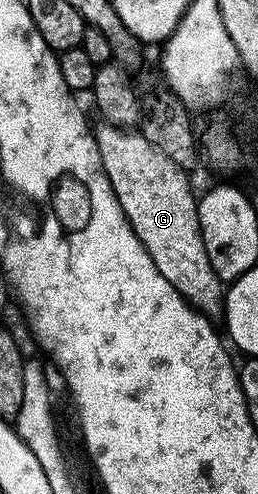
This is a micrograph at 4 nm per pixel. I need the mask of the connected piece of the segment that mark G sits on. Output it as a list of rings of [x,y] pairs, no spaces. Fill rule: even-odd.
[[[102,124],[93,131],[98,142],[98,151],[102,157],[102,171],[108,176],[110,187],[114,190],[120,208],[126,213],[127,220],[134,230],[134,235],[144,244],[148,256],[156,264],[158,274],[164,276],[176,287],[195,310],[207,315],[221,315],[224,310],[224,283],[216,276],[204,248],[202,229],[198,219],[198,198],[190,191],[187,171],[182,170],[158,148],[154,147],[139,132],[131,132],[121,126]]]

